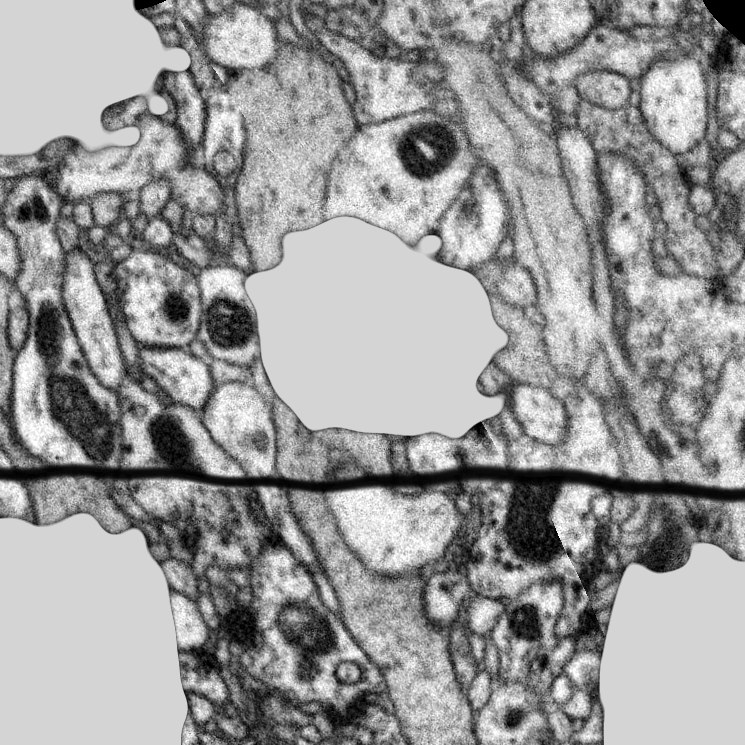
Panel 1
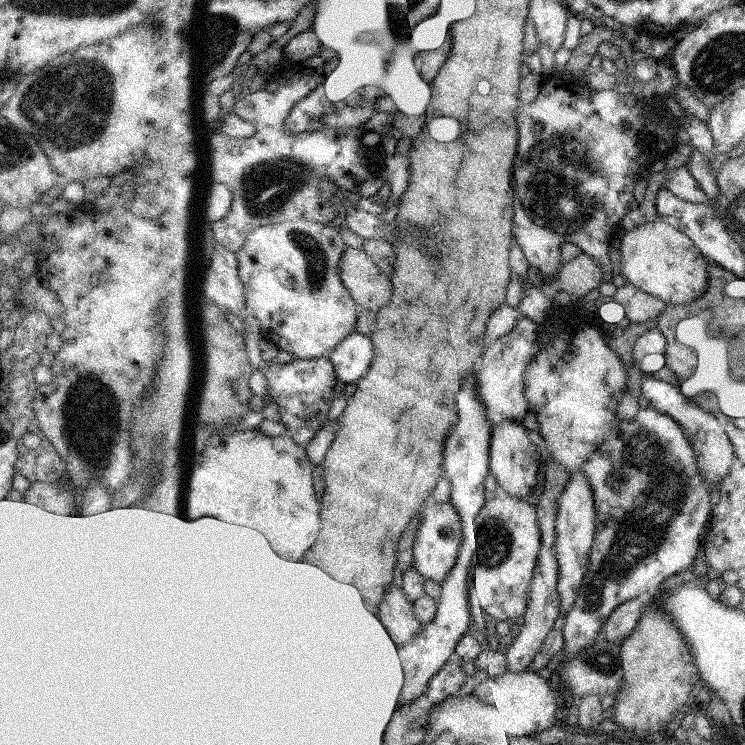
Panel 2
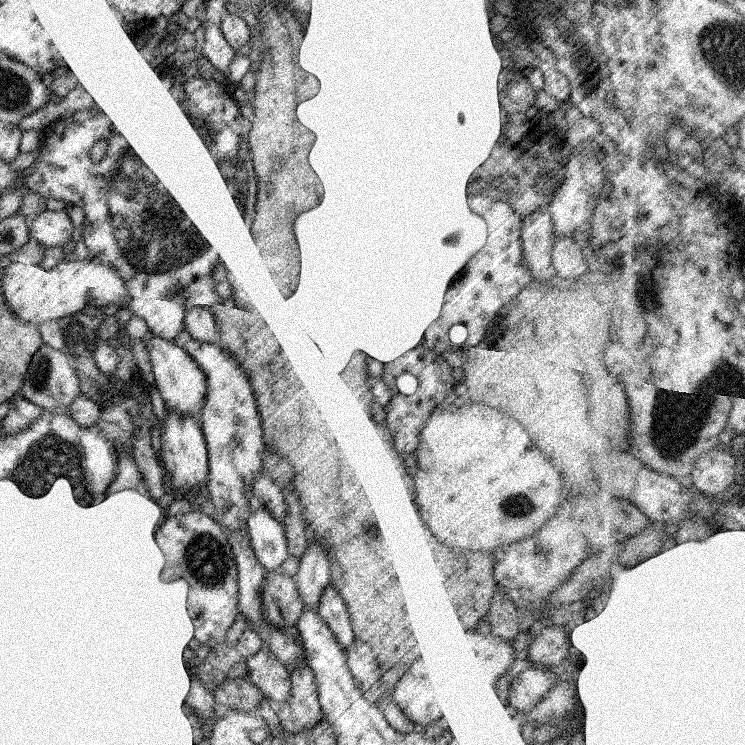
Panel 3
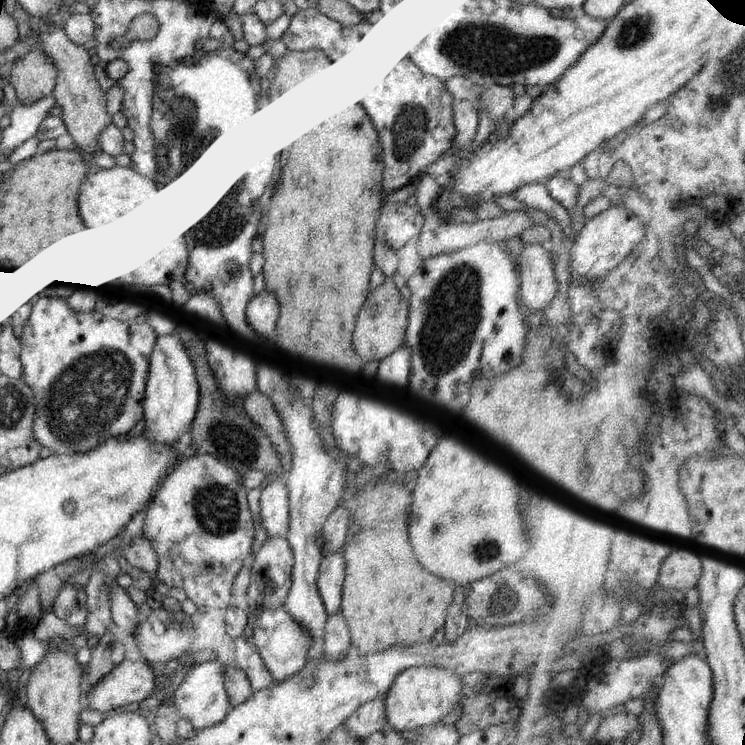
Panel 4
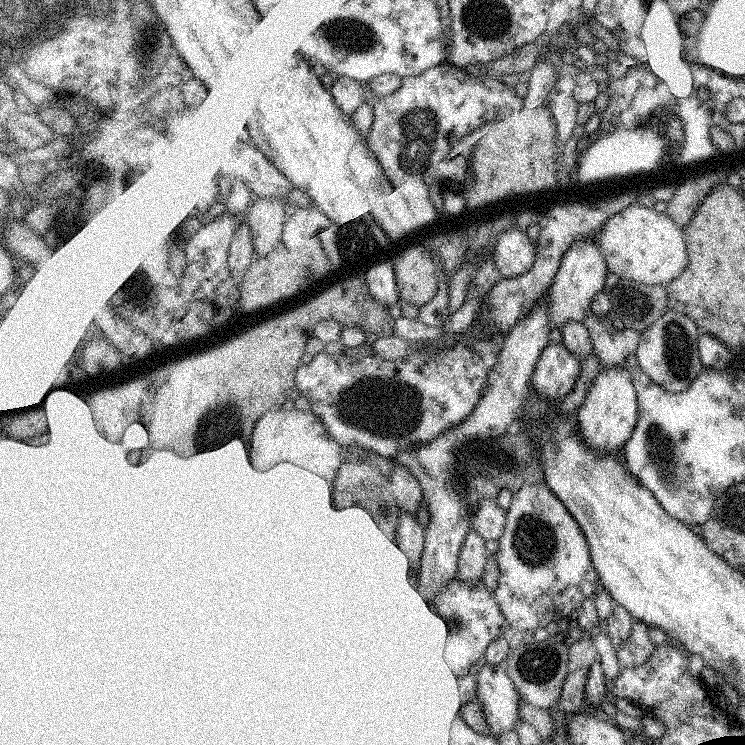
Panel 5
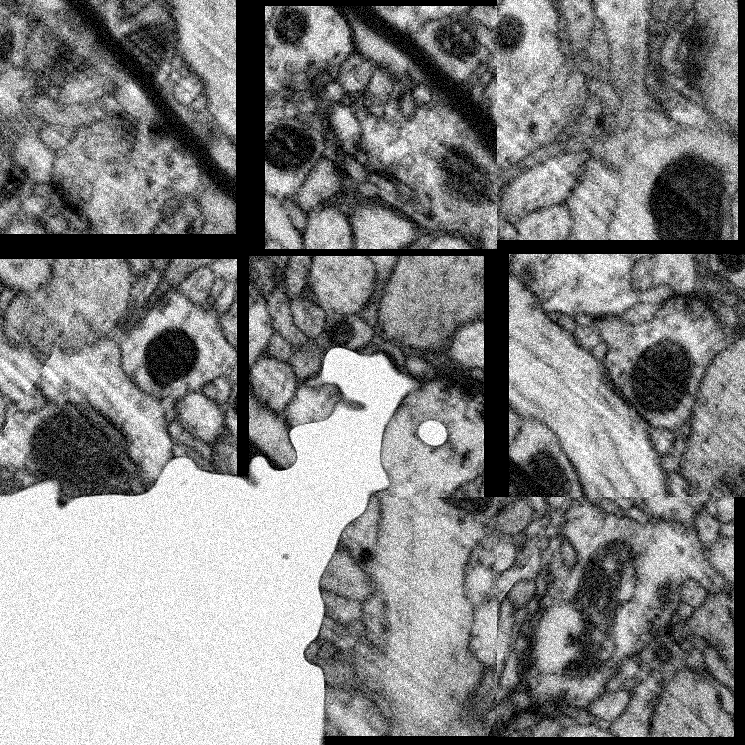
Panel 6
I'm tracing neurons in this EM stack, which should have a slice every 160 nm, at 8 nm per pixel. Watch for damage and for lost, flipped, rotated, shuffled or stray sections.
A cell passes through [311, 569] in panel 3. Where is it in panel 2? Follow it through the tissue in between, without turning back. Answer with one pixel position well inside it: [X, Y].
[398, 613]

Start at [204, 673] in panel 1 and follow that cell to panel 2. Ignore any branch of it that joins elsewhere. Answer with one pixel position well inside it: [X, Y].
[702, 222]

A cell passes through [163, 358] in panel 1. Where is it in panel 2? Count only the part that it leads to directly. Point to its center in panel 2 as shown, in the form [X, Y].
[515, 461]

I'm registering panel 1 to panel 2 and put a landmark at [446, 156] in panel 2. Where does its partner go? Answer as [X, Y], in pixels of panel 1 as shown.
[409, 594]

